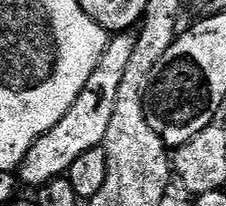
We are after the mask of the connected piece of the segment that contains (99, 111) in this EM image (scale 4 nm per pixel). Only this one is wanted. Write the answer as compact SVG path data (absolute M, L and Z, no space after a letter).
M131 31L115 33L109 39L98 66L94 66L94 74L90 74L90 82L86 82L74 106L70 106L63 118L45 136L36 139L34 146L30 146L18 169L21 185L29 184L29 189L32 190L41 188L46 182L57 180L59 176L68 173L70 166L74 166L74 162L80 155L86 154L86 150L94 150L103 145L106 129L110 127L110 117L114 114L114 105L118 99L118 86L122 82L126 65L134 54L135 42L136 37Z

